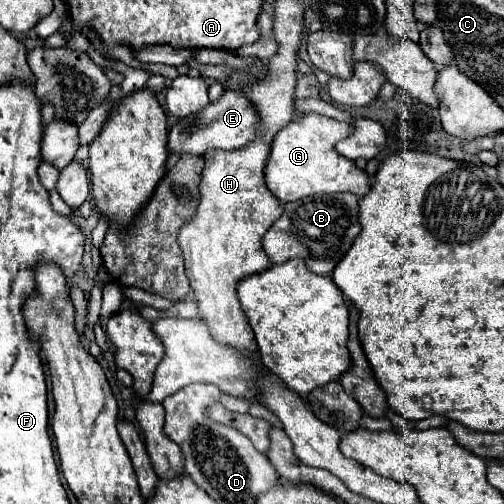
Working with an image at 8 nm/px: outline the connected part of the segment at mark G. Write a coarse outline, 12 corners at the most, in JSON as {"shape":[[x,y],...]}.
{"shape":[[305,114],[277,132],[265,184],[279,202],[369,192],[335,152],[351,126]]}

